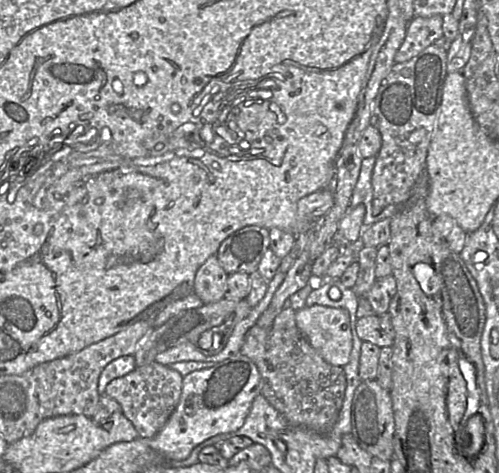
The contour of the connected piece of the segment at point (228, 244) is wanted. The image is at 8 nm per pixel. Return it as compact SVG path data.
M246 226L229 235L219 246L216 257L230 275L251 274L258 270L264 253L269 249L269 230L259 226Z

